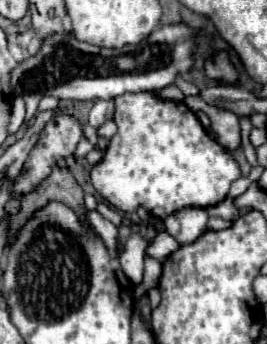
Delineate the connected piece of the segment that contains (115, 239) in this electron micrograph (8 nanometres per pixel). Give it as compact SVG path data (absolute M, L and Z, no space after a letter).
M92 210L92 212L88 212L88 220L90 220L90 224L92 224L92 228L94 228L94 232L102 238L102 242L104 242L104 246L108 248L108 254L112 256L112 258L116 258L118 256L118 242L120 242L120 236L118 236L118 228L110 222L110 220L106 220L106 218L102 218L96 210Z

